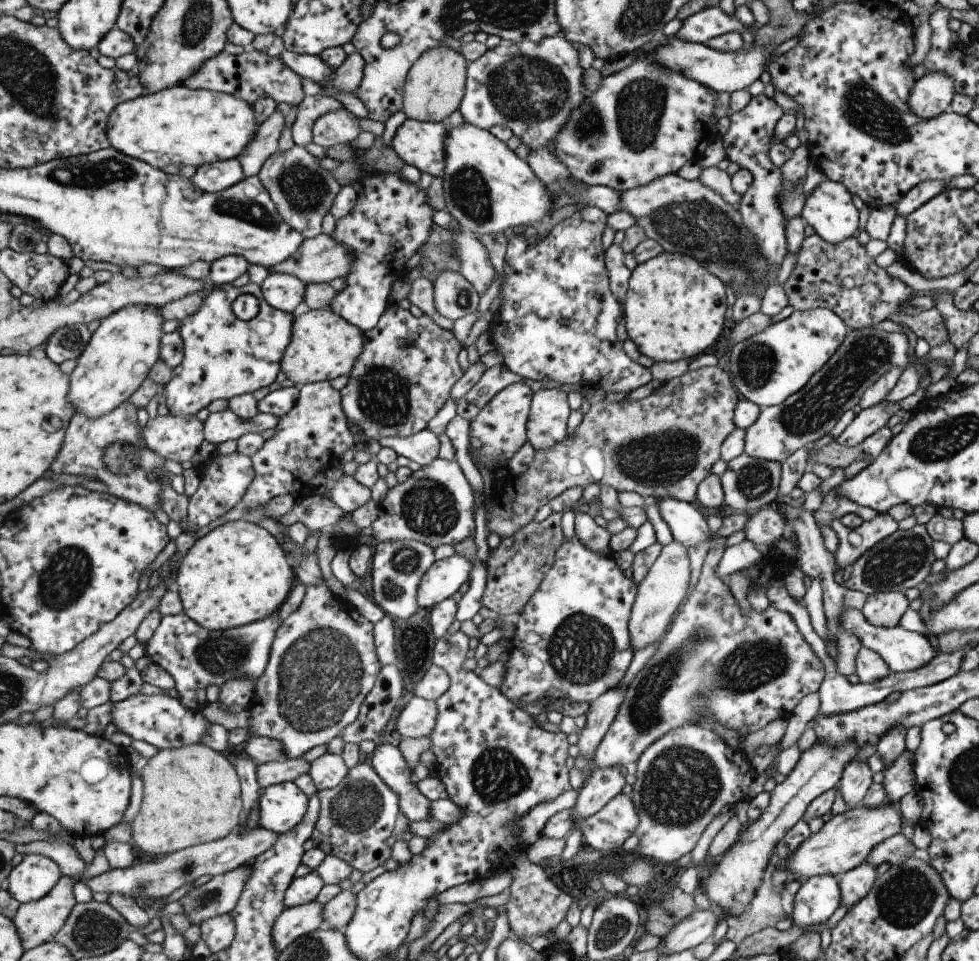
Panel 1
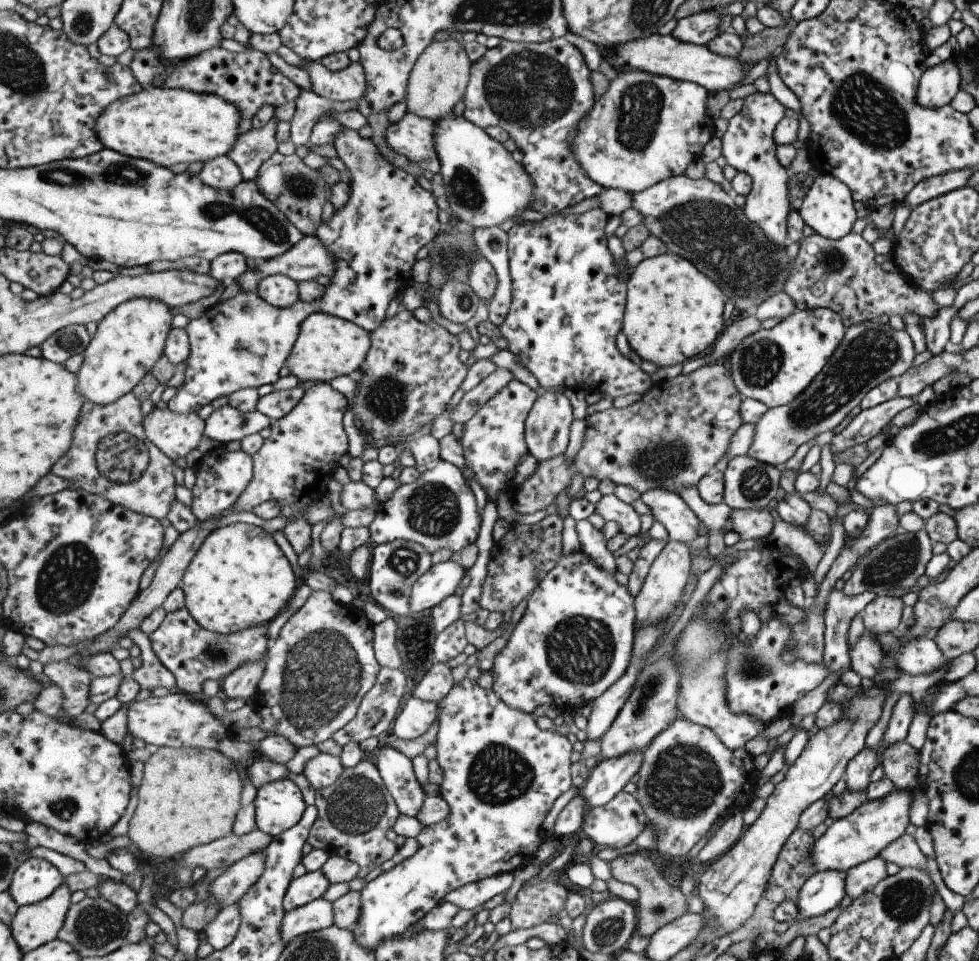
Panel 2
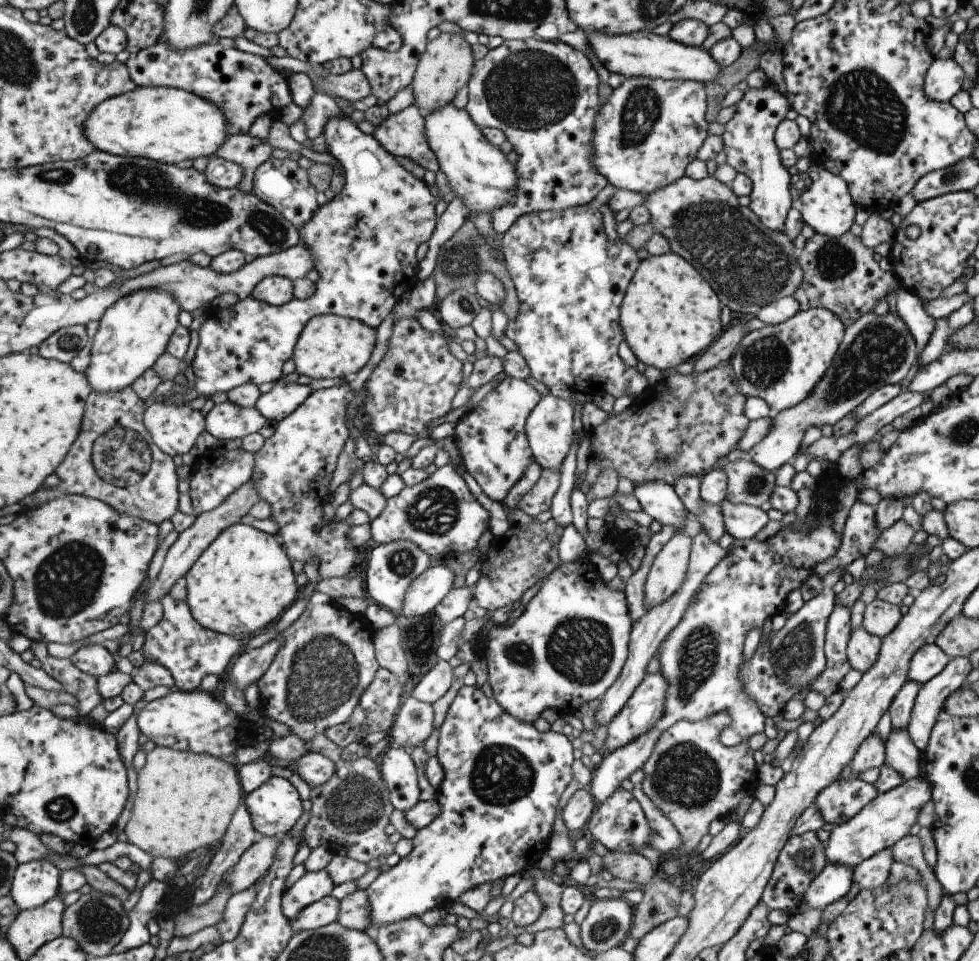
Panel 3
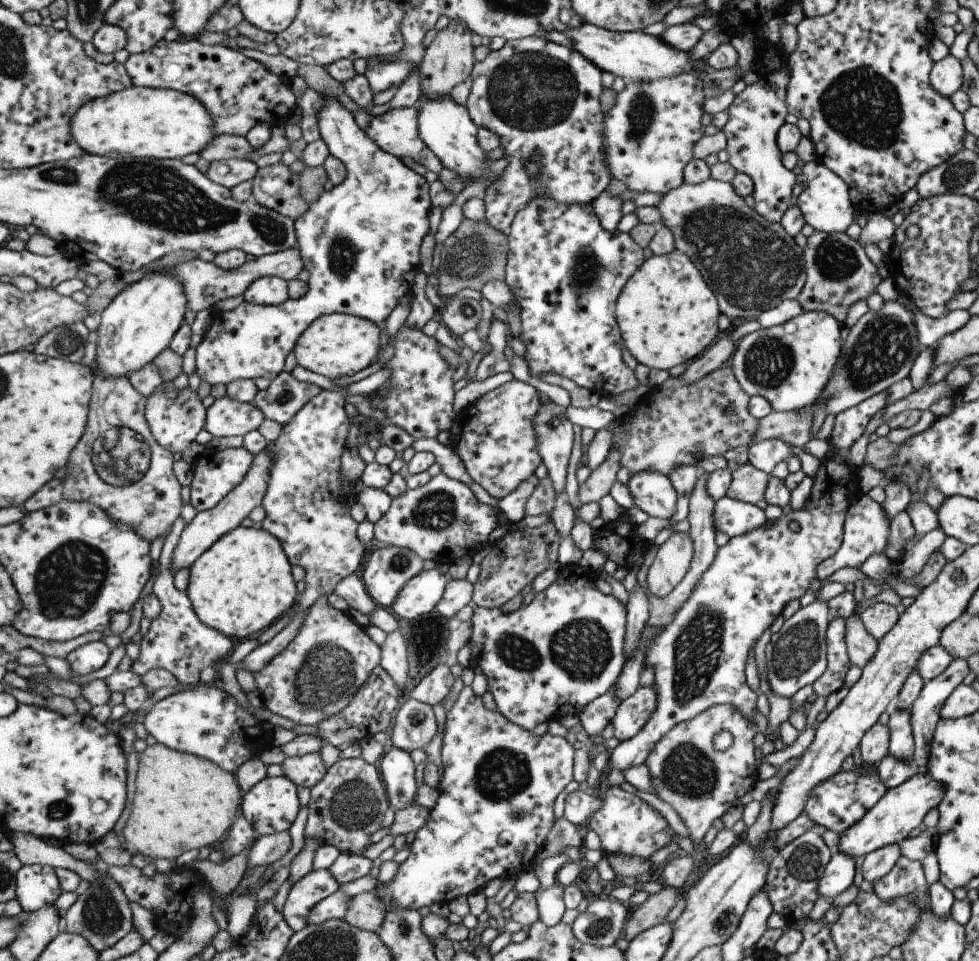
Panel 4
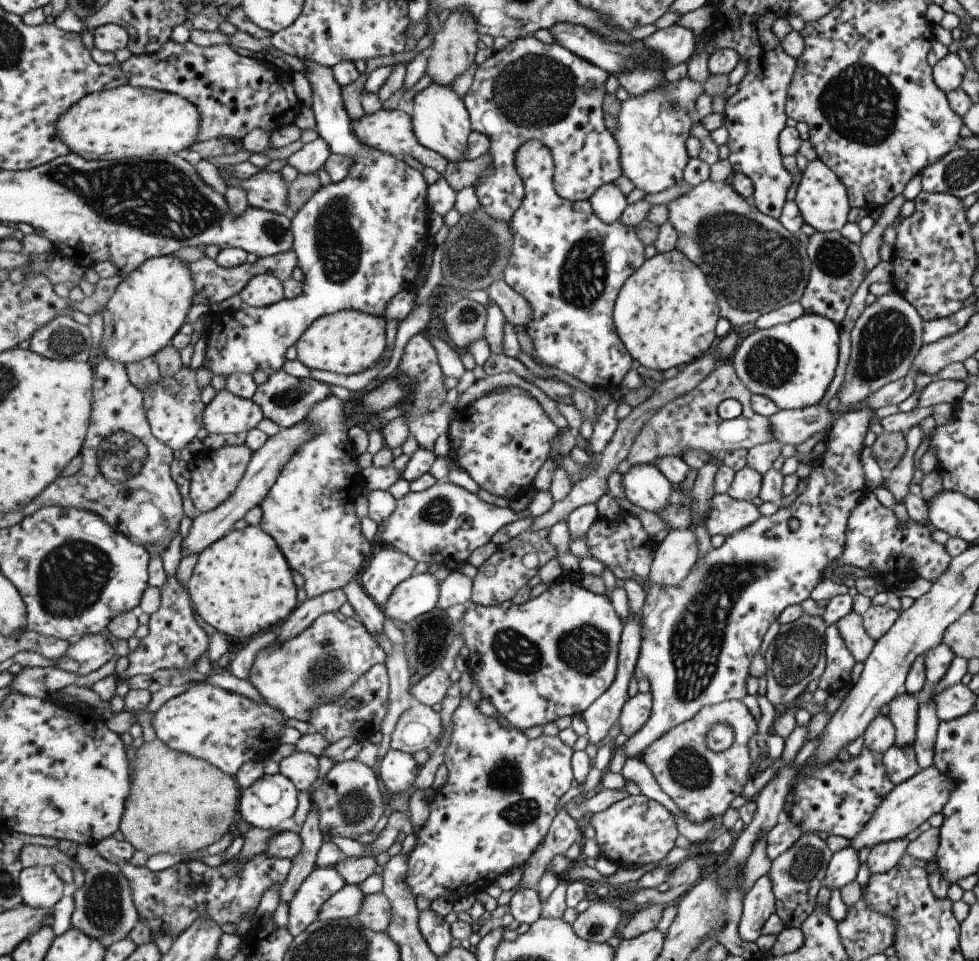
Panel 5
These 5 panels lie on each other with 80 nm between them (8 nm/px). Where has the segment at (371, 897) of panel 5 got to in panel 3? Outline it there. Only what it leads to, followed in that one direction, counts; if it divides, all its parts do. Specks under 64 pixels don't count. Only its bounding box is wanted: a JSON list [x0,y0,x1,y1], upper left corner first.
[338,889,372,931]

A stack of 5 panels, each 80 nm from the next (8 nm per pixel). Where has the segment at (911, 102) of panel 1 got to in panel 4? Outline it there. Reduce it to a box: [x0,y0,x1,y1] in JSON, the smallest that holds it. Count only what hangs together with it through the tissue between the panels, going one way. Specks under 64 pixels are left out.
[927,56,961,98]

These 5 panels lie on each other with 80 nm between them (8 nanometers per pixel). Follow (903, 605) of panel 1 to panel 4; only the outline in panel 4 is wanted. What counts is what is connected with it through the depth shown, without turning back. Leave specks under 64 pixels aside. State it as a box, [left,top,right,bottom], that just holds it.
[858,602,898,641]

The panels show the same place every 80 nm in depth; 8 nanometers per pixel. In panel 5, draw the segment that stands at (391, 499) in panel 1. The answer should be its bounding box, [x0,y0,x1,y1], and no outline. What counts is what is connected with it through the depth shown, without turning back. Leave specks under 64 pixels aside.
[378,478,529,571]

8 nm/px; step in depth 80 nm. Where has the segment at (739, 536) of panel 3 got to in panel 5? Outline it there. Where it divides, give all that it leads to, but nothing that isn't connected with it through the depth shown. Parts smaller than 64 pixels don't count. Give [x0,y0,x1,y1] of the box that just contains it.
[703,493,761,536]

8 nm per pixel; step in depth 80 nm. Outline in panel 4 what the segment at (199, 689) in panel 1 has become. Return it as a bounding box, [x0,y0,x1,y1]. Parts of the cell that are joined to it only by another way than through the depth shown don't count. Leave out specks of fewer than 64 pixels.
[133,518,233,686]

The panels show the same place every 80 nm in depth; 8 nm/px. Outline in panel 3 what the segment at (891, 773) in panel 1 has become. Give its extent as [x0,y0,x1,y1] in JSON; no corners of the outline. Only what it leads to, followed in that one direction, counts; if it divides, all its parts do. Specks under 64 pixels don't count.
[883,728,920,782]

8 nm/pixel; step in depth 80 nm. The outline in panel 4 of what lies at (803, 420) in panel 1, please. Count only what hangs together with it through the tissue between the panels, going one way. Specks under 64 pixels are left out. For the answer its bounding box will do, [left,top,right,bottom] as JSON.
[748,300,920,475]

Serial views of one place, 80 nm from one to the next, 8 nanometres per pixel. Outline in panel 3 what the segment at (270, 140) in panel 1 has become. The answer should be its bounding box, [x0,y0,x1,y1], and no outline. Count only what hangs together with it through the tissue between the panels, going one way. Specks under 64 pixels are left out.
[215,134,273,193]

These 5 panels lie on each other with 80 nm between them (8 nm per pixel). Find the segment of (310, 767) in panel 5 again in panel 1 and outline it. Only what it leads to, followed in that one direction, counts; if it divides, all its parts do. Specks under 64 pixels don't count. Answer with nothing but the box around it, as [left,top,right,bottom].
[310,753,351,791]

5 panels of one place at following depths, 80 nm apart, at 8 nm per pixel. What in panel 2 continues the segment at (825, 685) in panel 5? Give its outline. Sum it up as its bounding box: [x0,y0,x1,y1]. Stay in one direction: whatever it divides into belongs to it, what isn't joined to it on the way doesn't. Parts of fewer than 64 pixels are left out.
[822,588,875,673]

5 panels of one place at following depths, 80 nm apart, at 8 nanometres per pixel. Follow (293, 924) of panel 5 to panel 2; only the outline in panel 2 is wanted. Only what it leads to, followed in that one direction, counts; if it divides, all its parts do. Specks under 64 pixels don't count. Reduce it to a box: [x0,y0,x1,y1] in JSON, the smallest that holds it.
[284,870,332,912]

